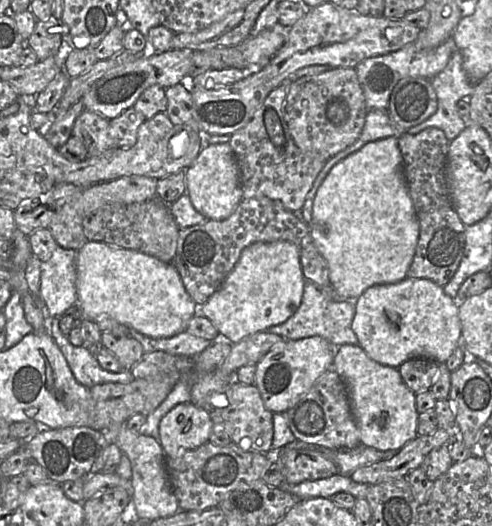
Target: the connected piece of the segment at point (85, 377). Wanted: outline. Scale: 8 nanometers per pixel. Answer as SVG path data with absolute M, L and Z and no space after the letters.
M52 318L51 336L64 355L77 382L91 388L103 383L129 383L134 377L130 371L109 372L103 369L86 347L74 346L59 327L59 318Z

